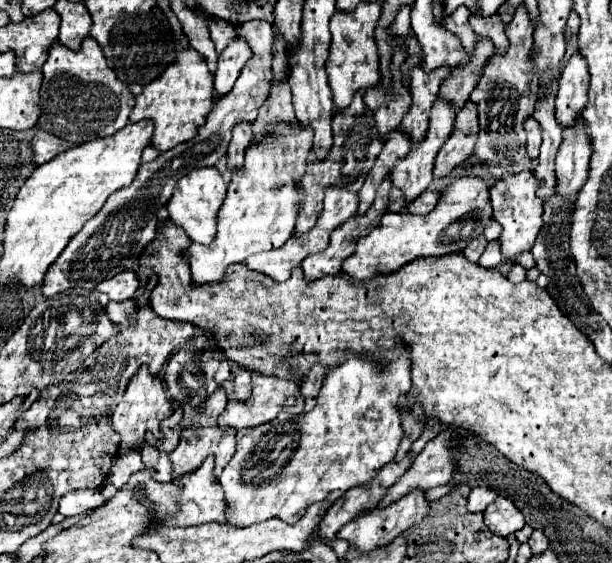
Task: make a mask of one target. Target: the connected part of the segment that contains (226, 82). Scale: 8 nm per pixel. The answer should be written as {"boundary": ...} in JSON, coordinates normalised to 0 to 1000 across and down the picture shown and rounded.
{"boundary":[[[382,67],[376,82],[356,103],[356,124],[350,128],[350,178],[353,171],[366,171],[366,163],[379,160],[386,135],[392,135],[399,114],[408,107],[412,92],[399,67]]]}

